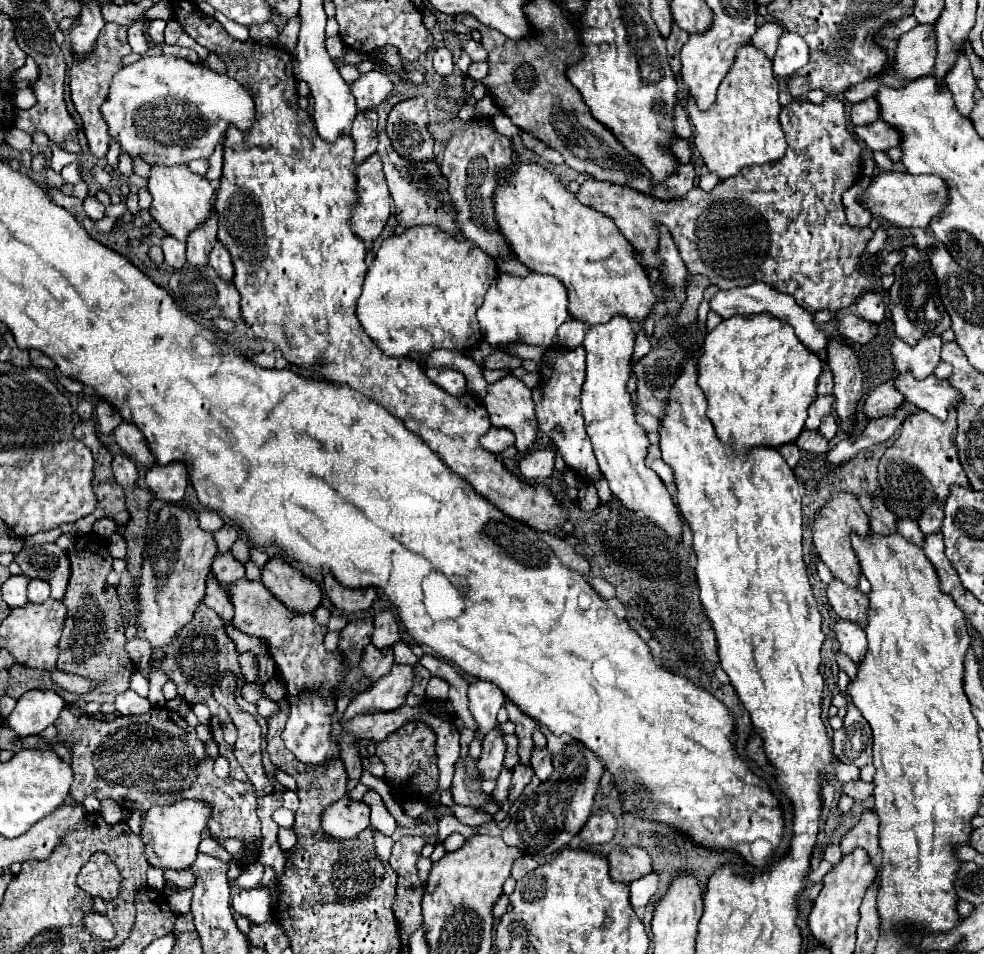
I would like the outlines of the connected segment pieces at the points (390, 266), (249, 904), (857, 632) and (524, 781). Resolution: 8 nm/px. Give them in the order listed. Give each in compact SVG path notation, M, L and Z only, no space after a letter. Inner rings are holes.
M435 226L407 228L401 236L387 238L377 250L377 256L367 270L363 292L357 300L357 316L363 330L387 356L399 358L409 352L429 354L437 348L469 350L481 340L475 312L483 304L485 292L495 276L495 260L475 244L447 236L447 232Z
M265 886L235 892L231 904L237 914L247 916L253 924L263 924L271 918L271 898L269 898L269 888Z
M837 620L835 634L837 634L837 640L839 640L839 650L845 656L849 656L855 666L859 666L861 660L863 660L863 654L867 654L865 632L857 624L853 624L853 622Z
M517 764L513 768L513 780L511 780L511 788L509 788L509 802L511 804L523 794L523 788L529 784L531 776L533 776L533 768L529 768L529 766Z

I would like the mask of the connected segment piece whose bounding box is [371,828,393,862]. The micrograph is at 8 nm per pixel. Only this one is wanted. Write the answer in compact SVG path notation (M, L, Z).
M371 828L371 832L373 832L373 840L375 840L375 848L377 848L379 858L381 858L383 862L387 862L389 854L391 854L393 840L391 840L389 836L383 836L383 832L379 832L379 830L375 830L375 828Z

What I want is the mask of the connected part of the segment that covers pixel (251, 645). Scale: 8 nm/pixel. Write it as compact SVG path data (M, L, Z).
M227 624L225 626L225 632L227 632L227 636L231 636L231 640L235 642L235 646L237 646L239 652L247 652L247 650L249 652L257 652L257 648L265 648L265 644L259 638L241 634L233 624Z

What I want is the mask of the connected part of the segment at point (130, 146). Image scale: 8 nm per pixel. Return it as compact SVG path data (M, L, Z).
M161 54L123 66L113 76L109 96L101 104L101 114L109 126L109 136L119 142L121 152L131 158L143 158L153 166L171 166L209 158L229 124L251 128L255 104L249 92L231 76Z

